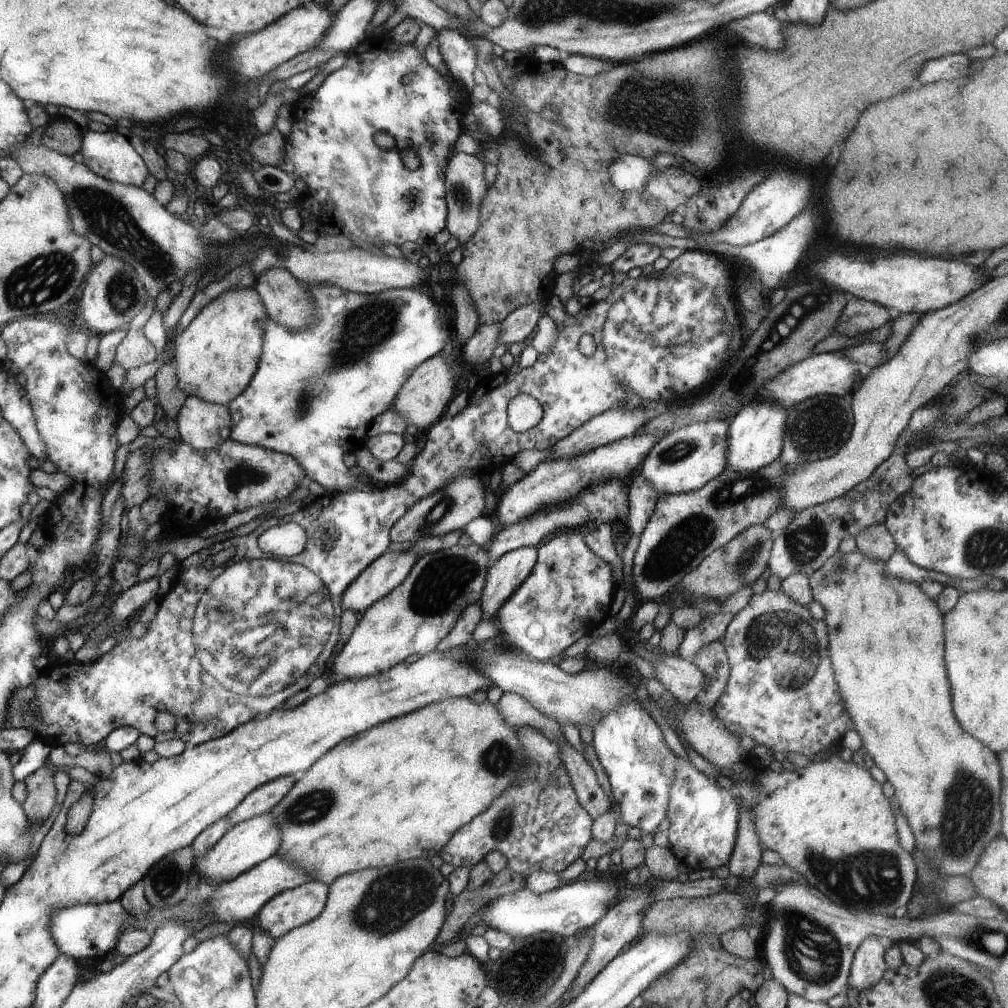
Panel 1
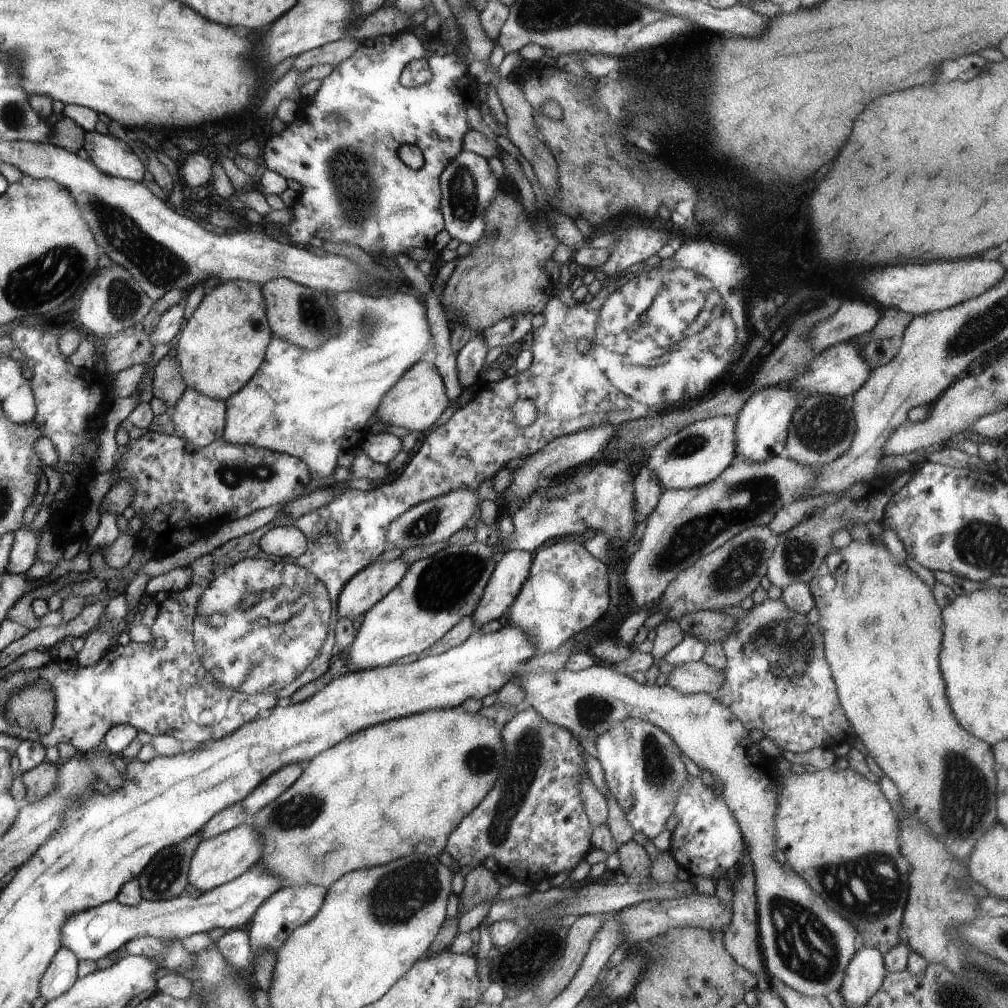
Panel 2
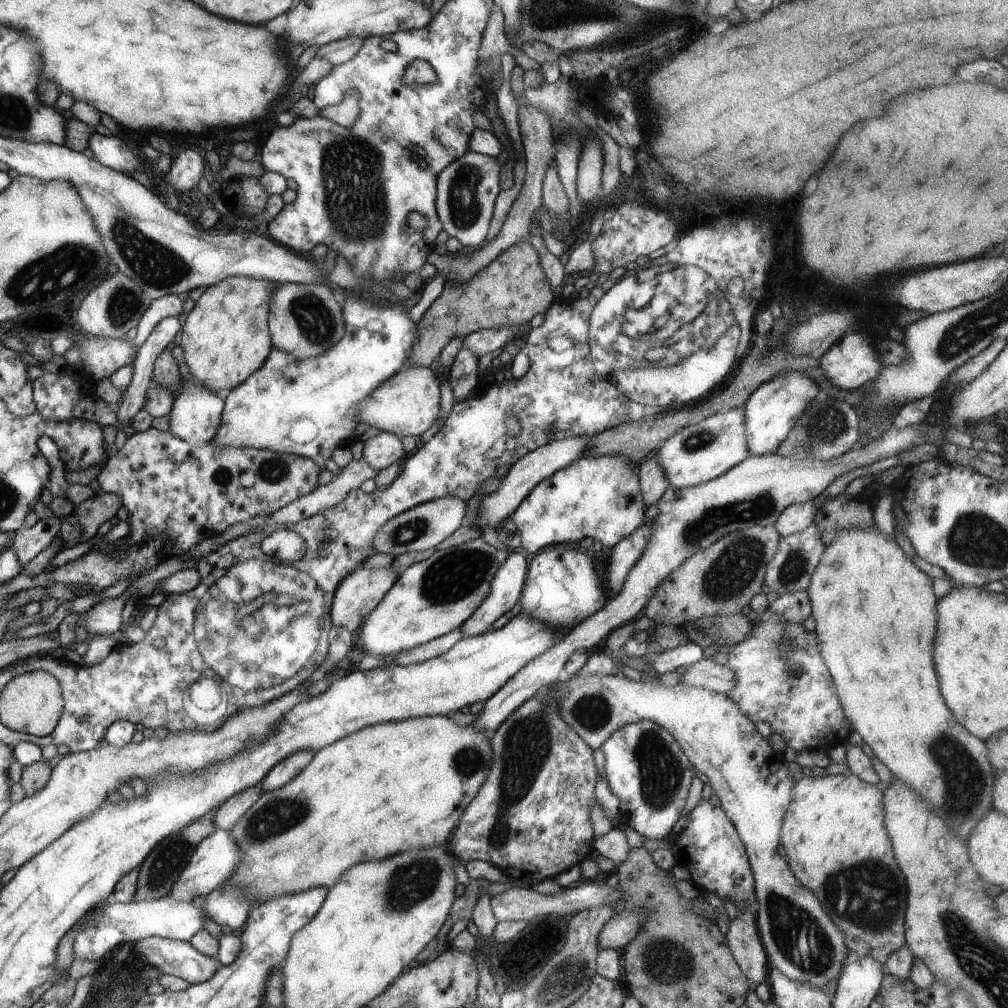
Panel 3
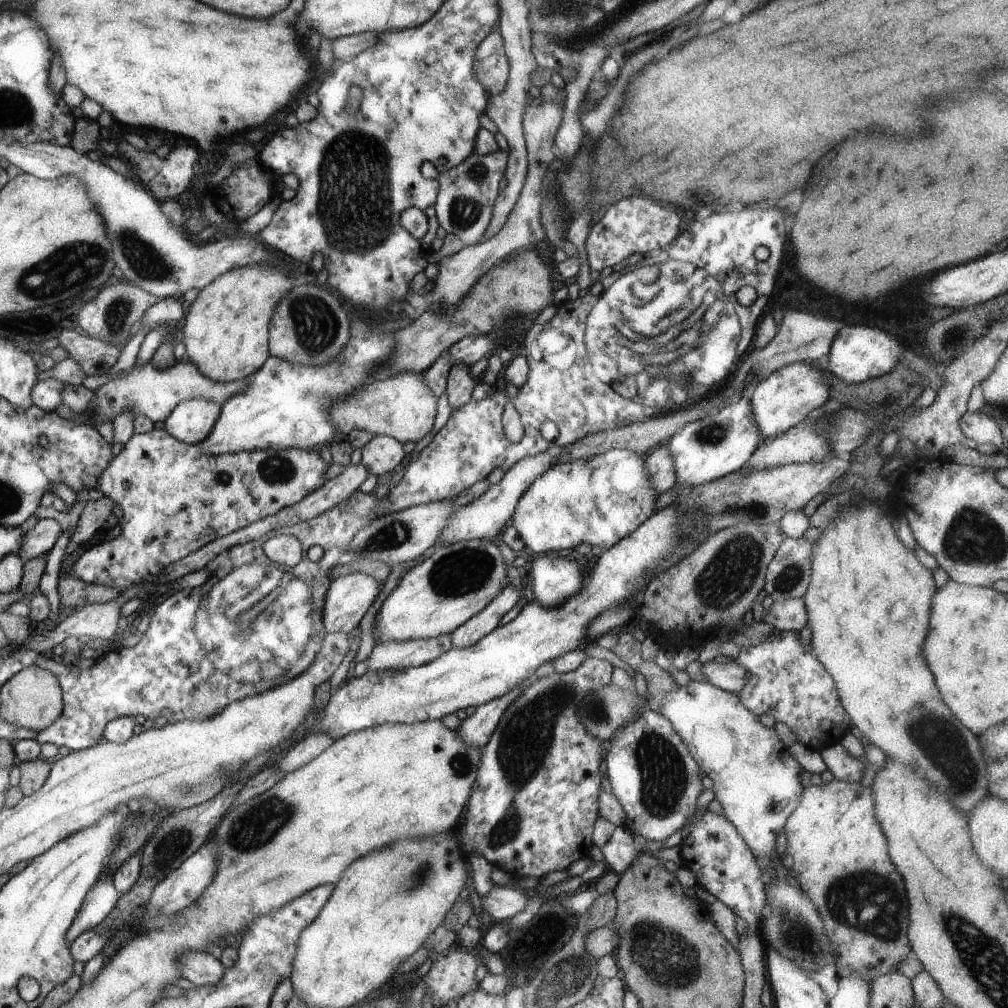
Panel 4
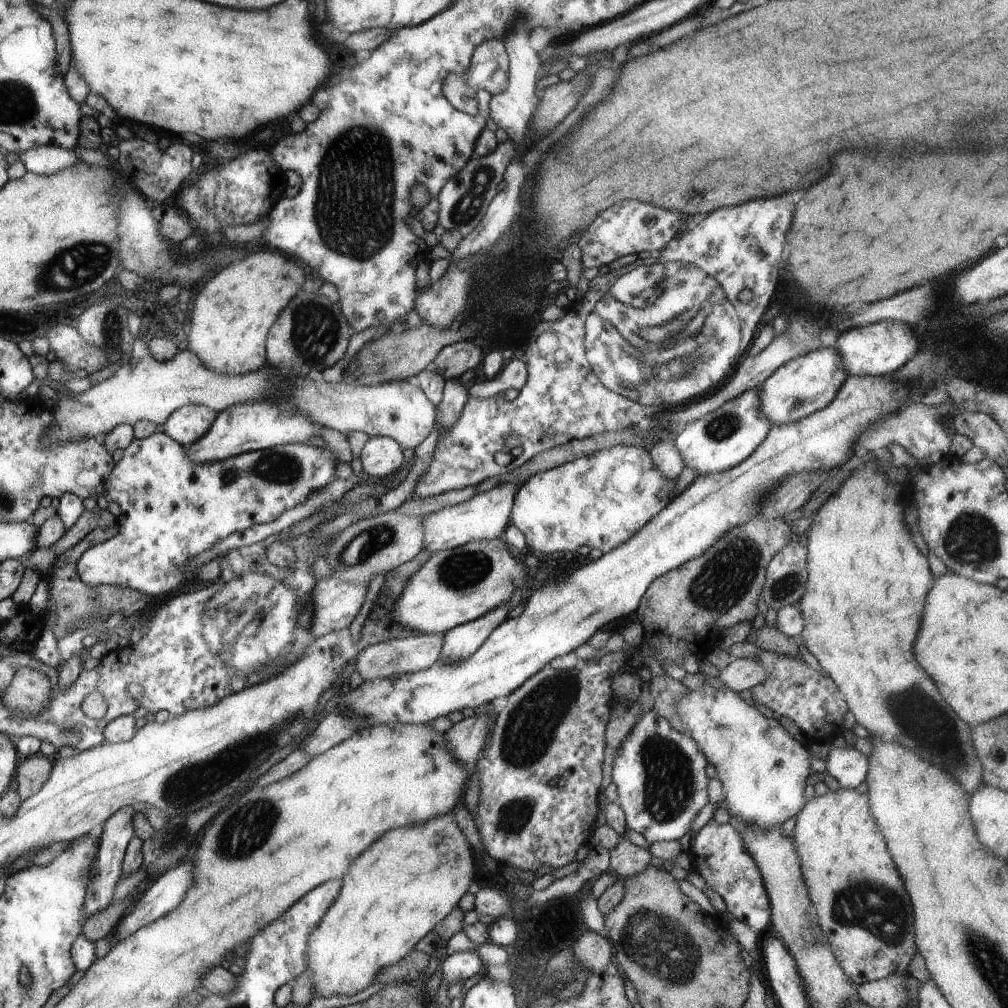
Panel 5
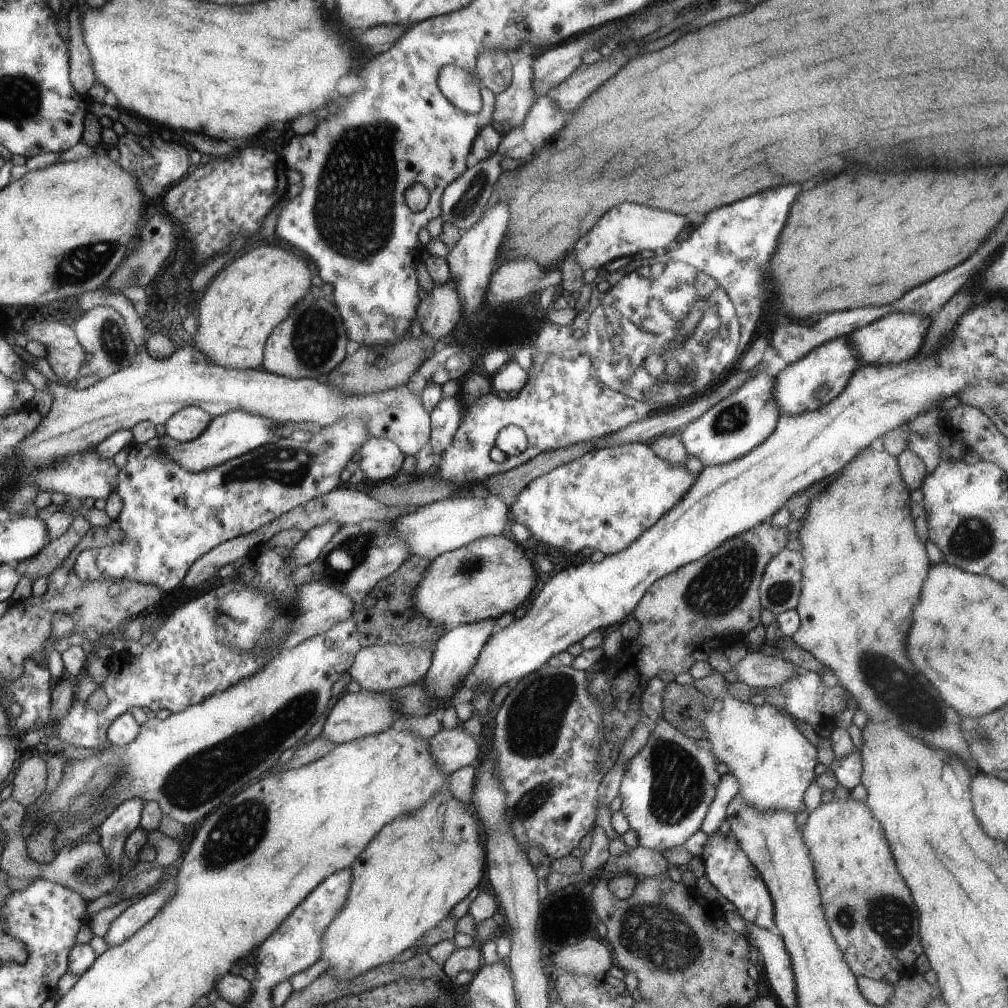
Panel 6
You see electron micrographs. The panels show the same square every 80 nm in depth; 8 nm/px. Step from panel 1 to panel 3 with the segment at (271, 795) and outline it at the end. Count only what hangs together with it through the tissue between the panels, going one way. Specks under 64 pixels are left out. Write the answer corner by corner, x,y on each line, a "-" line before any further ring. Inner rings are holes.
314,749
298,751
276,764
266,778
263,779
263,792
278,788
298,776
312,762
316,753
317,750

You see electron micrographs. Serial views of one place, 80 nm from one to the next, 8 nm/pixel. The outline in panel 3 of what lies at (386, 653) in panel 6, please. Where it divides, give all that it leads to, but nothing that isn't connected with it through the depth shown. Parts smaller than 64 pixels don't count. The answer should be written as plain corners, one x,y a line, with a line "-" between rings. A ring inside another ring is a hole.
461,627
449,632
447,635
435,638
430,643
421,644
408,651
400,651
395,655
388,655
380,659
384,660
385,665
411,665
423,663
424,661
436,658
440,654
450,650
458,641
462,640
463,634

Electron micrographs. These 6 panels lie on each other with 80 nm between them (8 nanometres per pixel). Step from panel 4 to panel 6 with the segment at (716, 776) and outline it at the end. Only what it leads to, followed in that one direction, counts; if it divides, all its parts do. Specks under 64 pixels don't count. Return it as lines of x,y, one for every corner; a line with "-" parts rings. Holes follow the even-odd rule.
728,695
723,700
713,700
710,711
703,709
697,719
708,732
707,739
711,742
719,762
726,763
729,768
728,773
738,778
740,788
737,795
757,809
785,808
796,814
806,809
803,796
808,786
815,782
814,768
819,763
818,752
796,727
797,718
792,713
770,703
754,705

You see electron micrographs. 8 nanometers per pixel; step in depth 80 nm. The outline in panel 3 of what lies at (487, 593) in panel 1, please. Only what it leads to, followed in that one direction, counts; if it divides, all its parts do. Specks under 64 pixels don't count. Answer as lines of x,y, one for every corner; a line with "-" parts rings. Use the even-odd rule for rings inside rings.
510,549
508,557
504,559
491,582
491,591
487,599
461,626
462,639
484,634
500,616
504,616
518,604
526,586
529,568
526,556

